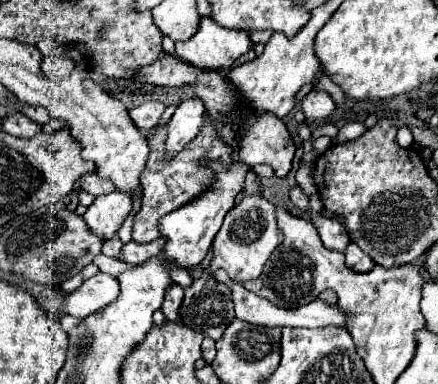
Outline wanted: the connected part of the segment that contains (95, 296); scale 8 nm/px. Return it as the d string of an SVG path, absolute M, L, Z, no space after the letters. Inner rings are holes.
M99 272L87 282L83 282L75 292L71 292L61 304L61 308L51 316L51 320L59 322L65 316L73 316L81 320L97 312L97 308L103 308L105 304L109 304L113 296L117 296L117 278Z

